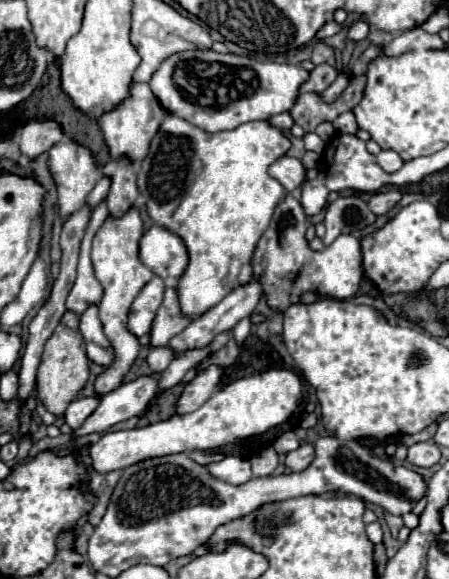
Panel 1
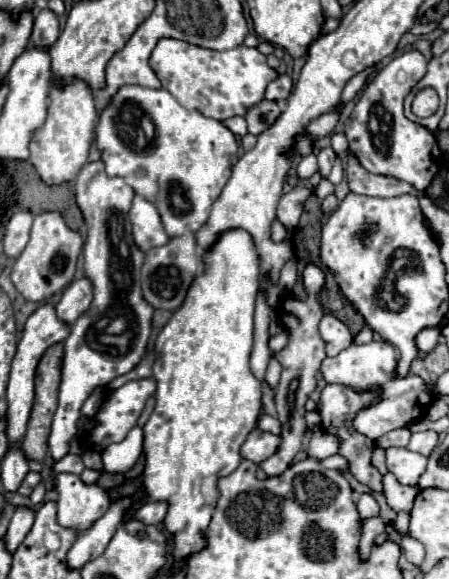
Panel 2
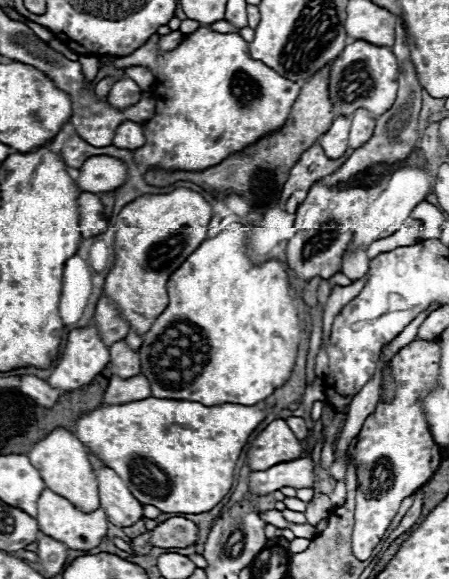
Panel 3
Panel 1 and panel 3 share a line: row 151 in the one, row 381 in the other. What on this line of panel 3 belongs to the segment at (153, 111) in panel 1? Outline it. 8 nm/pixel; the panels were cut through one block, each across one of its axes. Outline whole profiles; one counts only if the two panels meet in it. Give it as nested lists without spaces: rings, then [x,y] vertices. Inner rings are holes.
[[[140,374],[132,378],[120,378],[112,376],[110,384],[104,392],[104,402],[106,404],[126,404],[126,402],[136,402],[150,398],[150,382]]]

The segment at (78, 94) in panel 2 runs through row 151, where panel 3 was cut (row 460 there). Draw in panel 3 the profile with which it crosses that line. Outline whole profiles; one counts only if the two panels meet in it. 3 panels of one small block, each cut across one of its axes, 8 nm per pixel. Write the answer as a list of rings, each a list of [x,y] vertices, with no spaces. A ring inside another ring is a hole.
[[[54,428],[44,440],[36,442],[32,450],[28,452],[30,462],[34,468],[38,468],[40,476],[44,478],[46,486],[60,496],[66,496],[72,504],[78,504],[84,512],[90,512],[90,508],[98,508],[98,480],[92,470],[92,464],[88,460],[86,446],[66,428]]]

